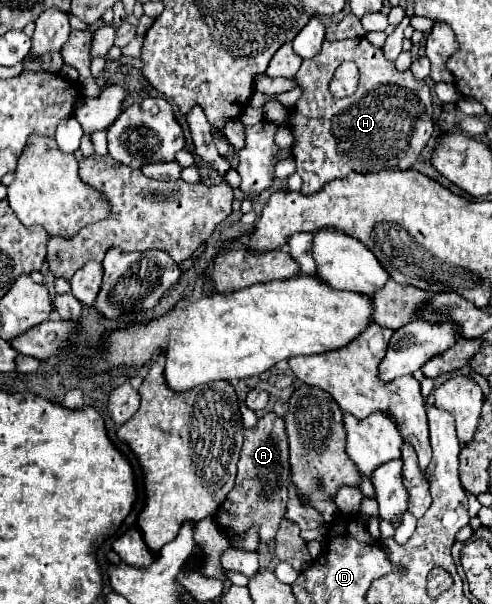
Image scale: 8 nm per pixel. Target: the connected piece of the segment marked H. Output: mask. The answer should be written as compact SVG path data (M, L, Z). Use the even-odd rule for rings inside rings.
M365 38L361 40L337 40L323 42L321 52L315 58L303 60L301 68L293 76L297 86L301 88L301 98L295 102L293 112L289 116L293 142L293 158L297 166L297 174L303 180L301 194L313 194L323 188L323 184L345 178L351 172L381 172L381 170L409 170L413 162L419 158L419 152L425 148L429 138L435 132L433 116L431 116L431 92L423 80L415 80L413 74L397 72L395 64L385 60L383 52L371 46ZM351 60L359 68L359 86L357 92L349 98L335 98L329 92L329 80L333 78L335 68L343 62Z

